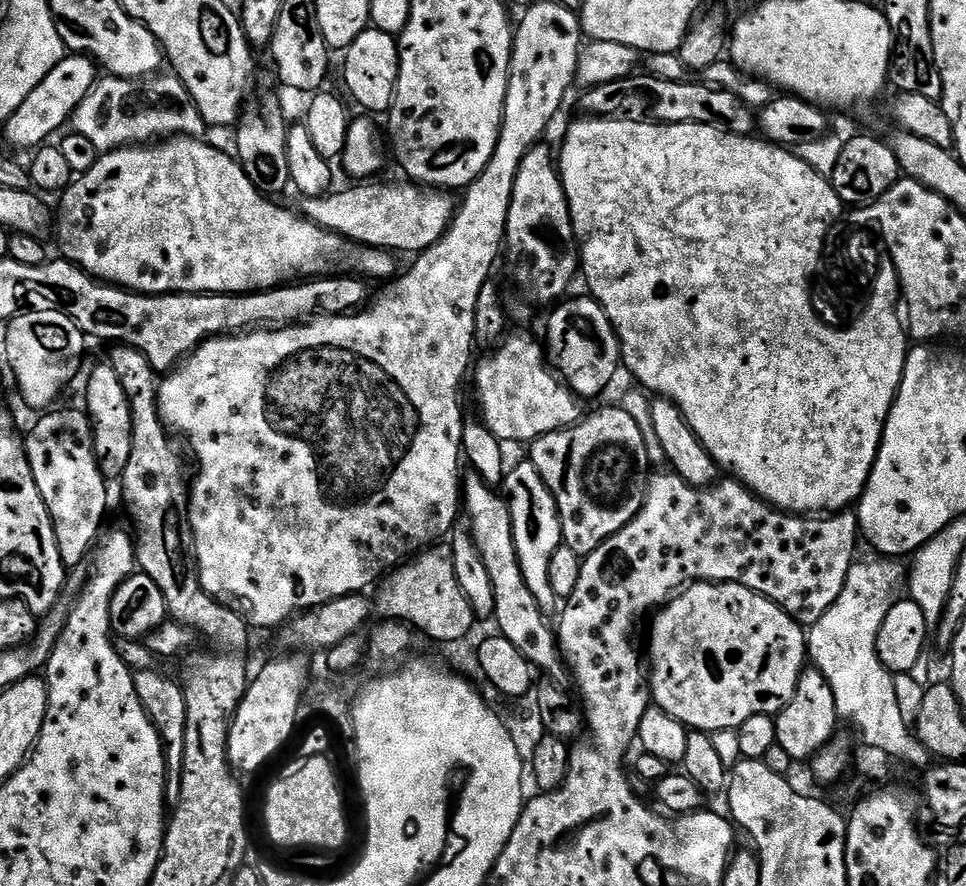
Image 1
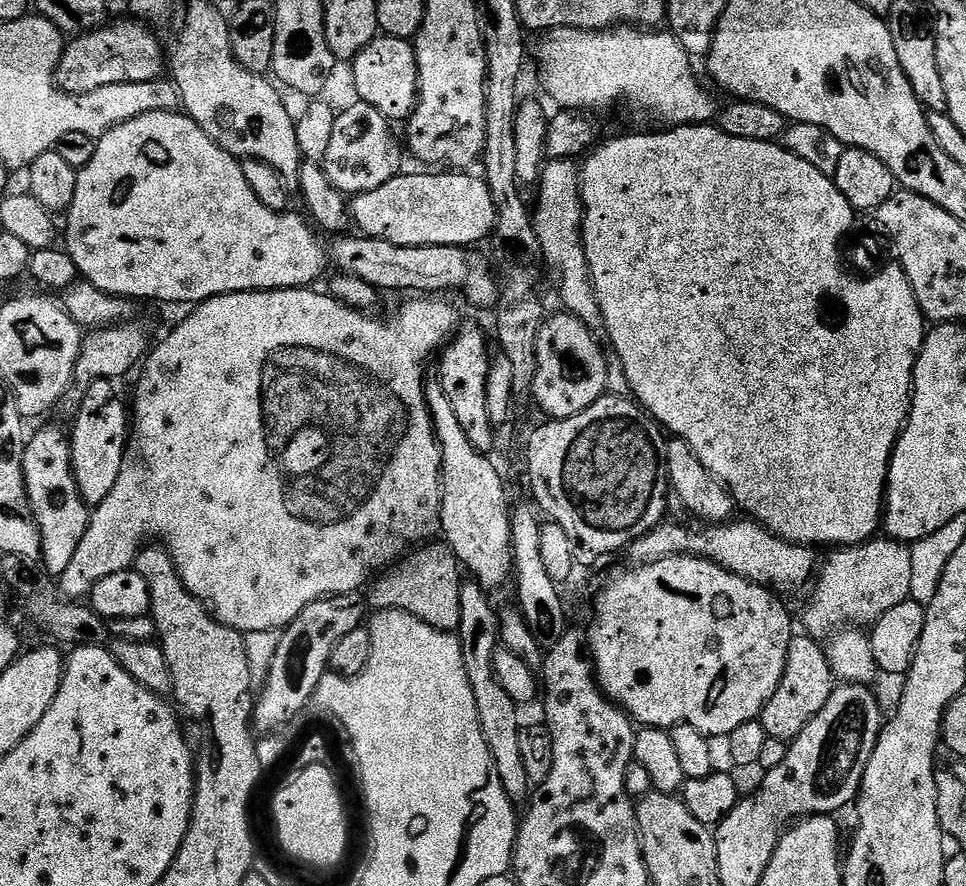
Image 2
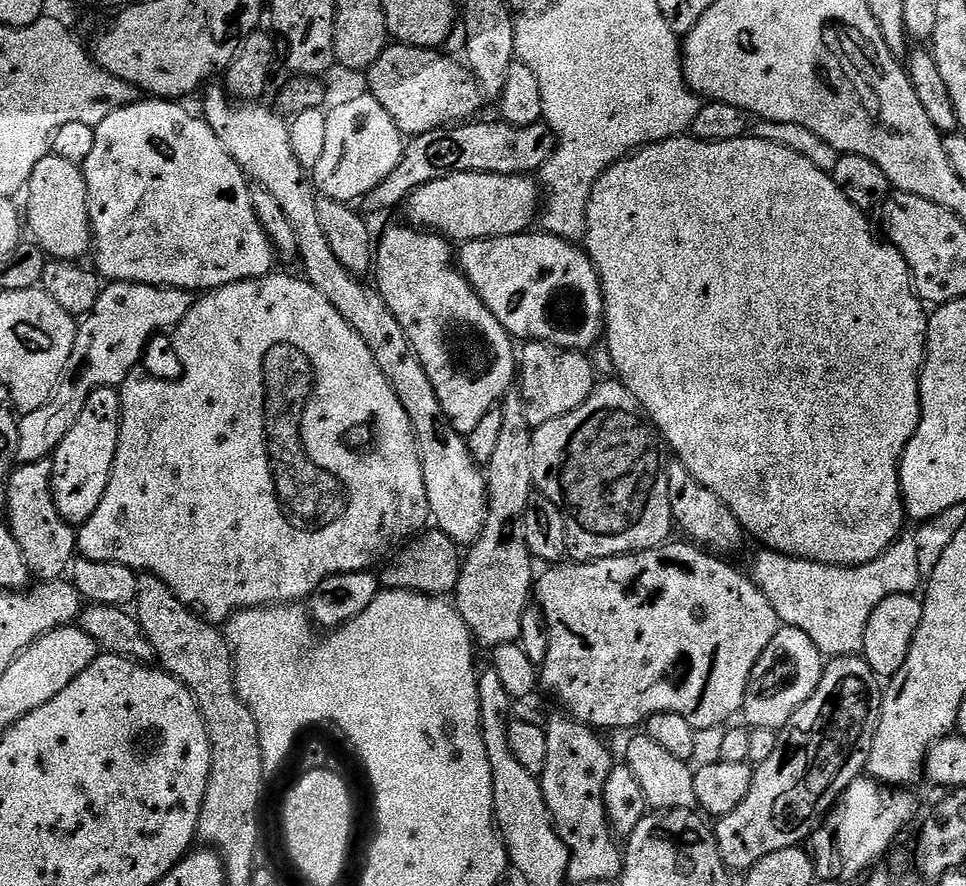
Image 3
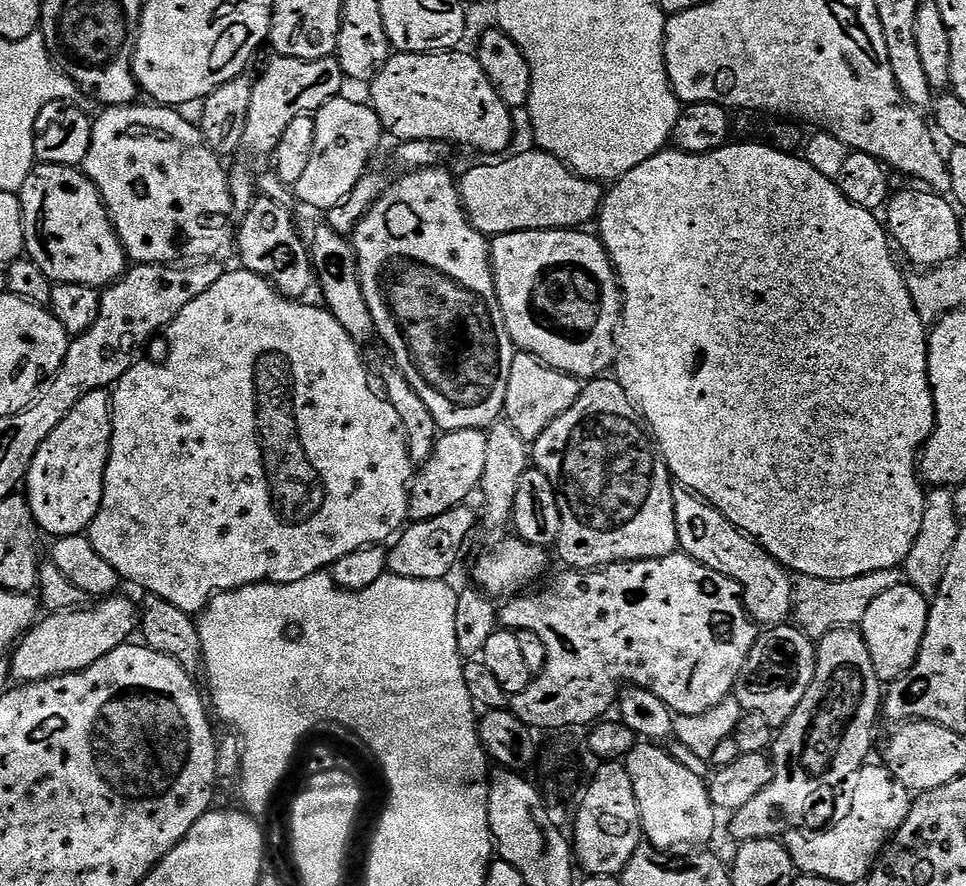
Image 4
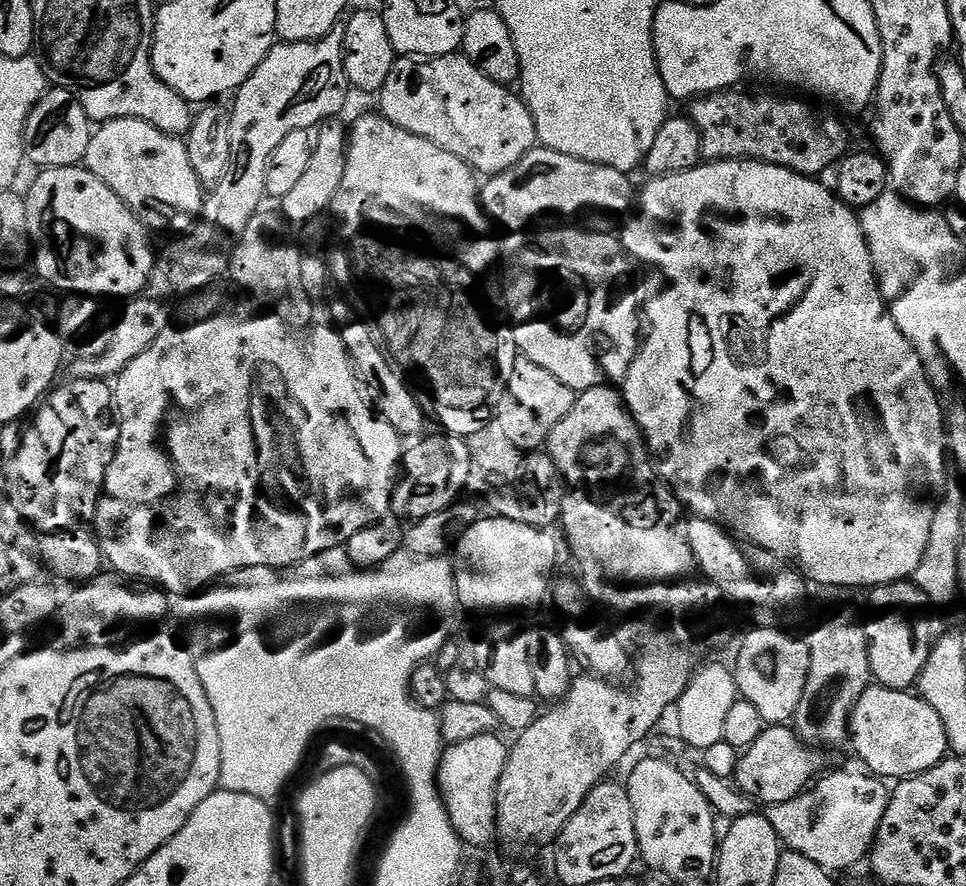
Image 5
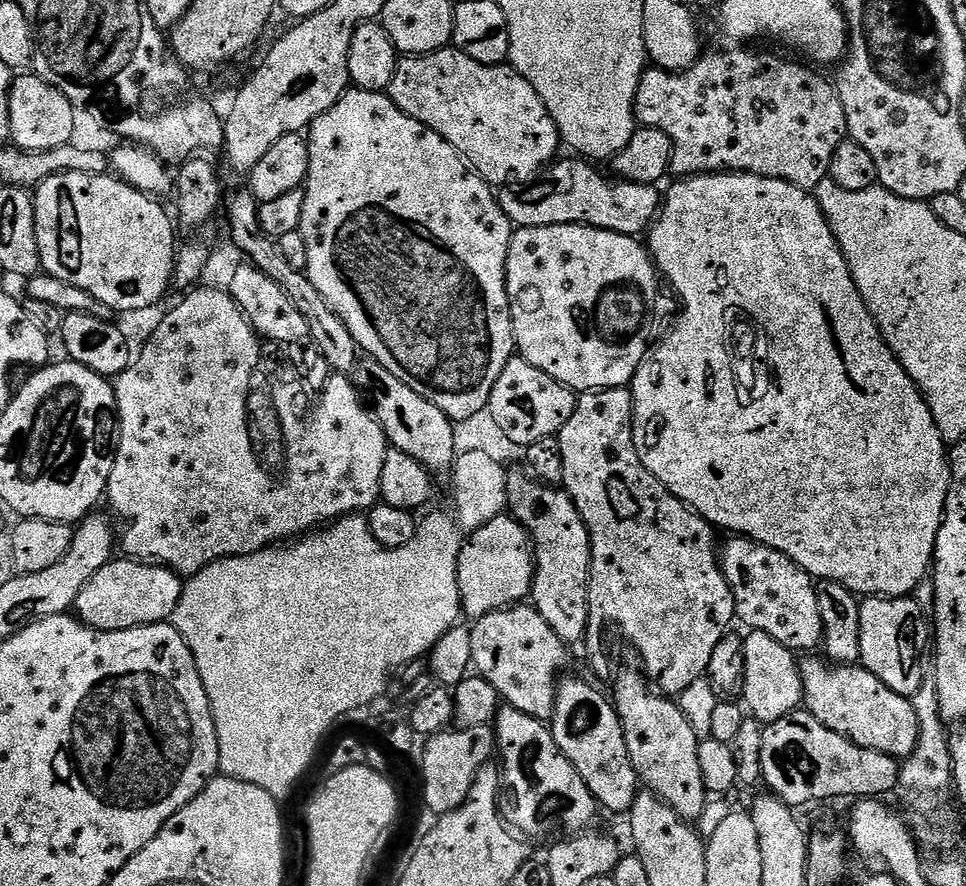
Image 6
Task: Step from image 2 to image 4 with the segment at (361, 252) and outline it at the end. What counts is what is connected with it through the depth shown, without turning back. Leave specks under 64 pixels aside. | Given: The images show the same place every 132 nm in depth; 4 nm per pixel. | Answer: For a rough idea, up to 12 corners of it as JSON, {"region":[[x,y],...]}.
{"region":[[599,235],[491,241],[513,344],[581,382],[616,362]]}

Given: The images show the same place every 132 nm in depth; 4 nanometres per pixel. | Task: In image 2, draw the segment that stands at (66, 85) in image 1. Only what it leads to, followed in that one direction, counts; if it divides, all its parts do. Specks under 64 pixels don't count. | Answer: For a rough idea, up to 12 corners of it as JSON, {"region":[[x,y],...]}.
{"region":[[135,18],[75,37],[56,67],[73,96],[159,80],[162,40]]}

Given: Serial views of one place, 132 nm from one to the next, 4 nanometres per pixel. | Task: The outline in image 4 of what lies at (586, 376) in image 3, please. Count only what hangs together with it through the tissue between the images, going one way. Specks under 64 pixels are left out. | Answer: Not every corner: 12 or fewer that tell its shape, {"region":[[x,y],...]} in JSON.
{"region":[[529,352],[510,362],[503,419],[534,442],[581,381]]}

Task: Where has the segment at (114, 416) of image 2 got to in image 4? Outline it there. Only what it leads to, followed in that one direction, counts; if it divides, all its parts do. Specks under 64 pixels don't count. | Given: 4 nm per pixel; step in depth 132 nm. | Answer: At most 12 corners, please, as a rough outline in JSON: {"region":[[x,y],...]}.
{"region":[[86,394],[38,446],[41,533],[87,533],[102,506],[112,398]]}

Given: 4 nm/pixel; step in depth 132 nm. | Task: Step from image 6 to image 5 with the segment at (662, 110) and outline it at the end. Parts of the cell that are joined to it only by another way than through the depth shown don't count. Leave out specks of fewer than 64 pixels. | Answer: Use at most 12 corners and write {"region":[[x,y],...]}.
{"region":[[804,100],[691,101],[705,161],[816,178],[845,155],[838,117]]}

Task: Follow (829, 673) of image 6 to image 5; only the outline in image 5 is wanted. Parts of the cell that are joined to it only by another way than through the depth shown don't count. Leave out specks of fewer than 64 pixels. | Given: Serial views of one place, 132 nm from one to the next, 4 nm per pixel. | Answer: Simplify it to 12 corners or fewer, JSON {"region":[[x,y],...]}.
{"region":[[867,688],[848,734],[872,776],[921,776],[950,752],[938,710]]}

